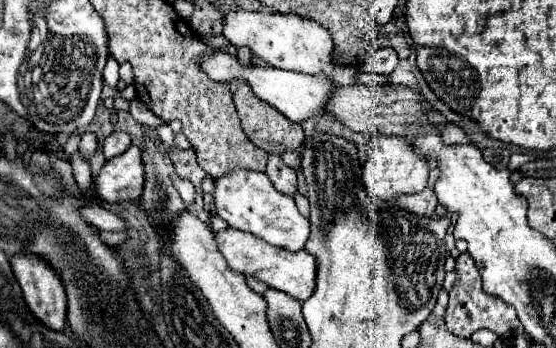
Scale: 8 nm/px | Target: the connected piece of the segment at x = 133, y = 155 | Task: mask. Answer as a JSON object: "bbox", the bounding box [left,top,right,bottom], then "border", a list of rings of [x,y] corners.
{"bbox":[95,145,145,203],"border":[[[131,145],[121,155],[109,159],[101,173],[97,175],[95,195],[115,203],[115,201],[133,201],[141,197],[141,187],[145,183],[145,167],[141,163],[141,149]]]}

